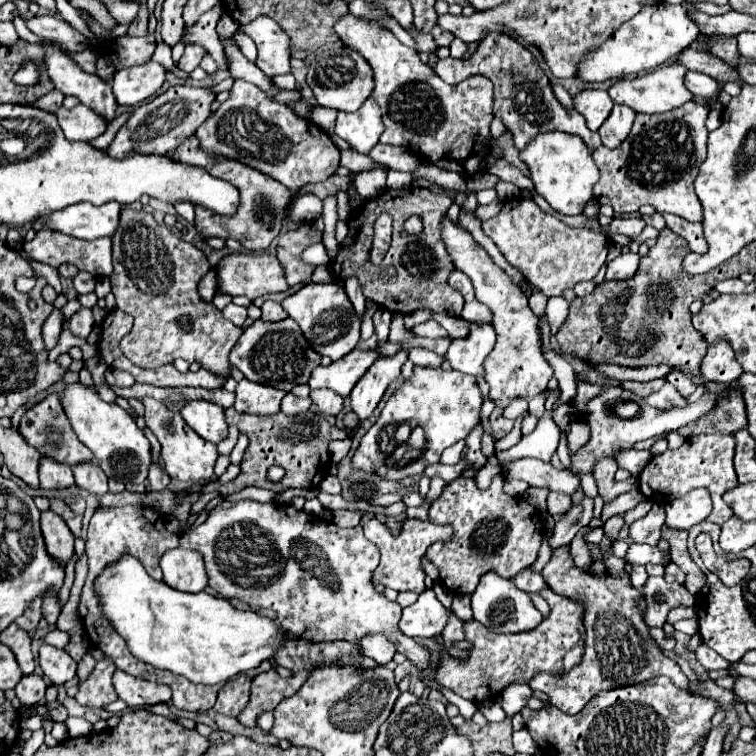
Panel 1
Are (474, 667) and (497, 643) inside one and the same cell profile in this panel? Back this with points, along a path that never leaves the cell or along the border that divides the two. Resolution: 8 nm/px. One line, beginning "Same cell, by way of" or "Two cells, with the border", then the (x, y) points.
Same cell, by way of (485, 654)

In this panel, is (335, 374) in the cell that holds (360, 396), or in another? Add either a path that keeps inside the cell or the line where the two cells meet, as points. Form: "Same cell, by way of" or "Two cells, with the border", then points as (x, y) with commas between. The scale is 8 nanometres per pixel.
Two cells, with the border (349, 396), (355, 384), (365, 375), (365, 372), (369, 371), (369, 368), (378, 359), (396, 356), (403, 348)

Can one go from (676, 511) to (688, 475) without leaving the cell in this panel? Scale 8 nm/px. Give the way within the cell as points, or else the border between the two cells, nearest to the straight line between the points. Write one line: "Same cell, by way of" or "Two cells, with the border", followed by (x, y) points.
Two cells, with the border (664, 505), (667, 505), (675, 498), (685, 496), (685, 494), (692, 492), (694, 489), (706, 488), (709, 490), (712, 498), (712, 512), (708, 519)

